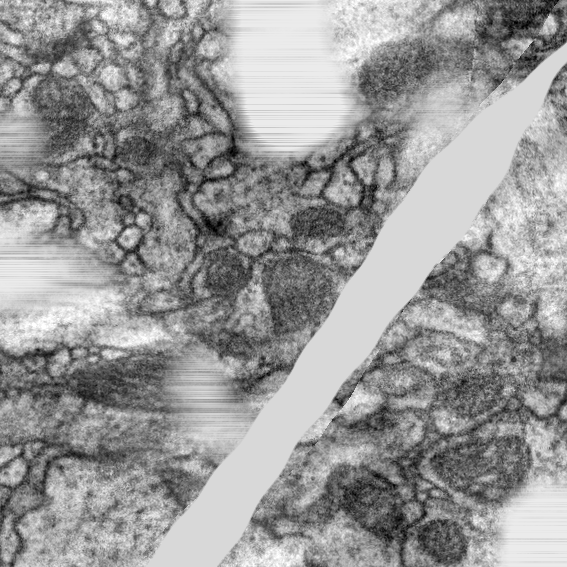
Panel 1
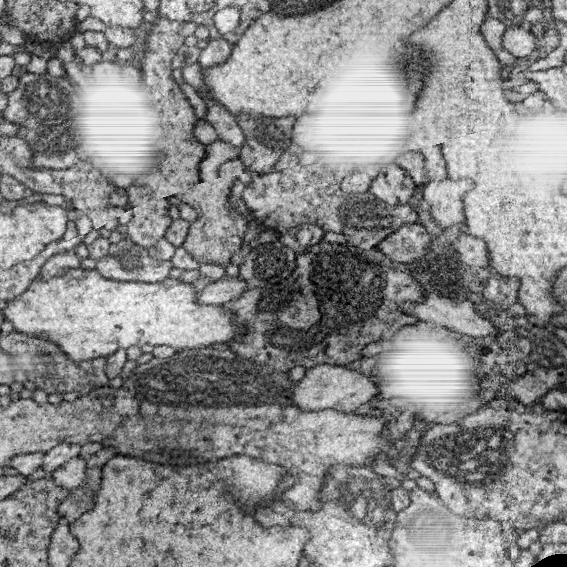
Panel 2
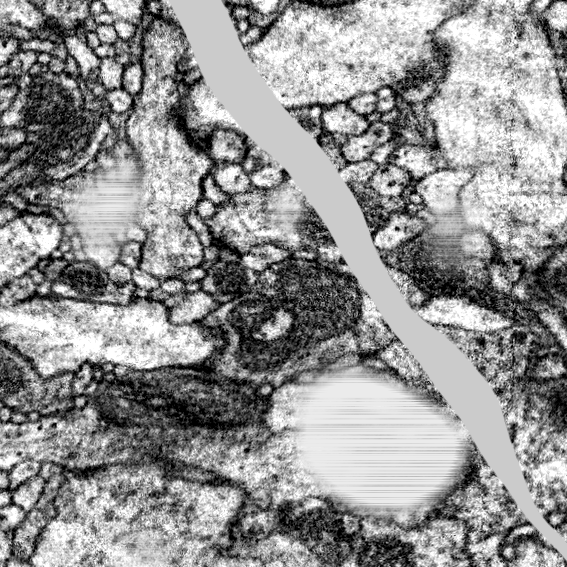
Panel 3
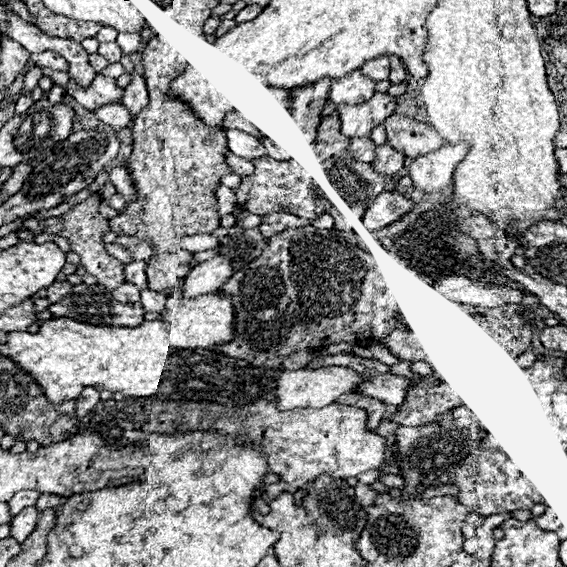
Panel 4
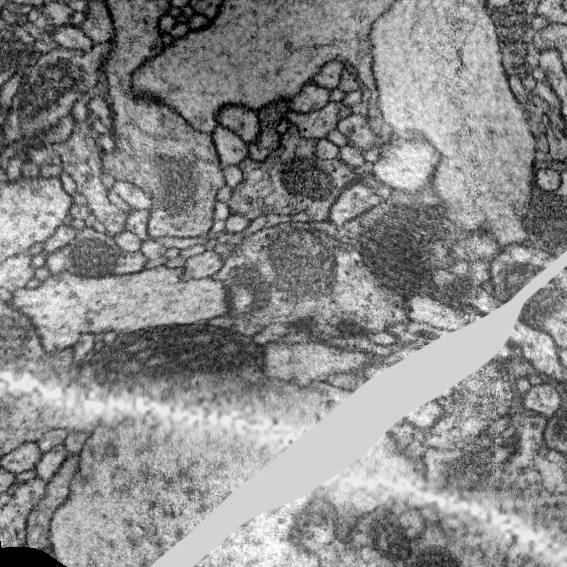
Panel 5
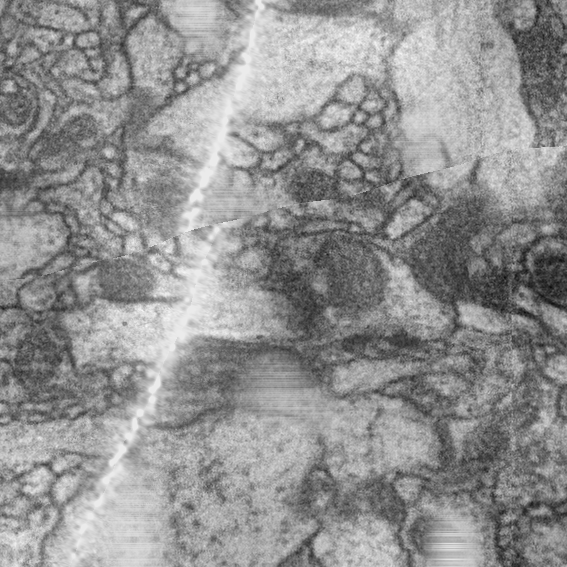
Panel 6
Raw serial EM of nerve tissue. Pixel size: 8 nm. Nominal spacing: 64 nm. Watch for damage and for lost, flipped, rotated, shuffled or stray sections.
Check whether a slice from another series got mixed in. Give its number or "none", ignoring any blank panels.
none

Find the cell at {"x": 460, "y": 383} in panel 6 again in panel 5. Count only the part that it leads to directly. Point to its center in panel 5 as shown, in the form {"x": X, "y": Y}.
{"x": 423, "y": 414}

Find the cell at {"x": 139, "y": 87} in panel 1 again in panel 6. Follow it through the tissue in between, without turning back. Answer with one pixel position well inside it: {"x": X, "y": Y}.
{"x": 116, "y": 81}

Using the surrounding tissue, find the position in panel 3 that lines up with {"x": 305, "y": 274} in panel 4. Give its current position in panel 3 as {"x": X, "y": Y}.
{"x": 300, "y": 300}

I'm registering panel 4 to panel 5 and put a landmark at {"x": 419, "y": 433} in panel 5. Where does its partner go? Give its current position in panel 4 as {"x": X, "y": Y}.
{"x": 396, "y": 411}

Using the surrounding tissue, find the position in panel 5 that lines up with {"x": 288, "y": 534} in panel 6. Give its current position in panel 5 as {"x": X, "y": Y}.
{"x": 289, "y": 566}

